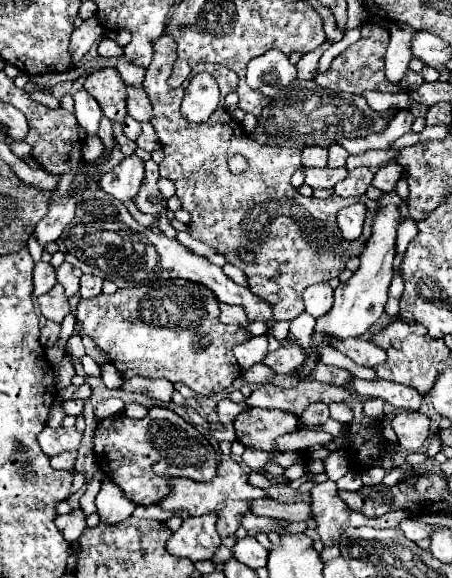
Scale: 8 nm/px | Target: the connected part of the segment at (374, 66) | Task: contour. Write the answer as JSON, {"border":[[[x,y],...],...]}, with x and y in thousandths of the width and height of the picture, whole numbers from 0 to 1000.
{"border":[[[808,38],[799,45],[799,59],[803,62],[781,80],[772,80],[759,93],[750,93],[732,107],[732,114],[697,135],[701,145],[728,156],[746,156],[746,159],[803,159],[803,156],[883,159],[878,149],[852,135],[852,125],[847,125],[847,104],[861,80],[861,55],[852,48],[834,48],[834,42],[825,38]]]}

